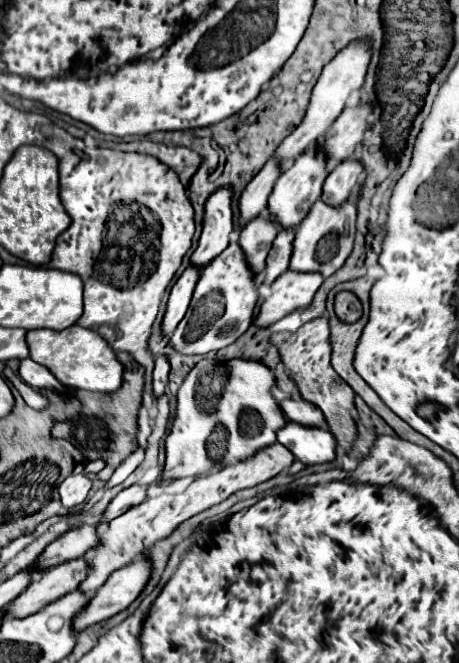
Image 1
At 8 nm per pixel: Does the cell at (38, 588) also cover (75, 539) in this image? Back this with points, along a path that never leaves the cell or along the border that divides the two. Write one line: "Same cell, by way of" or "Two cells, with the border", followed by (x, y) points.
Two cells, with the border (39, 573), (52, 569), (54, 566), (60, 565), (64, 562), (69, 562), (73, 559), (84, 558)

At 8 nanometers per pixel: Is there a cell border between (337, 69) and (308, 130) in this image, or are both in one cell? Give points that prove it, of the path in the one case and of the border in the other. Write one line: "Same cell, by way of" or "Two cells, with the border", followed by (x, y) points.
Same cell, by way of (325, 100)

